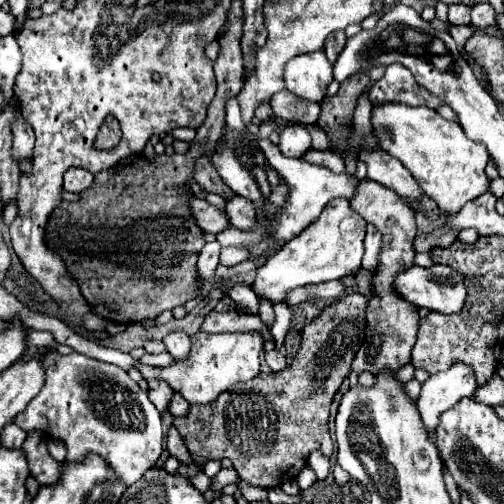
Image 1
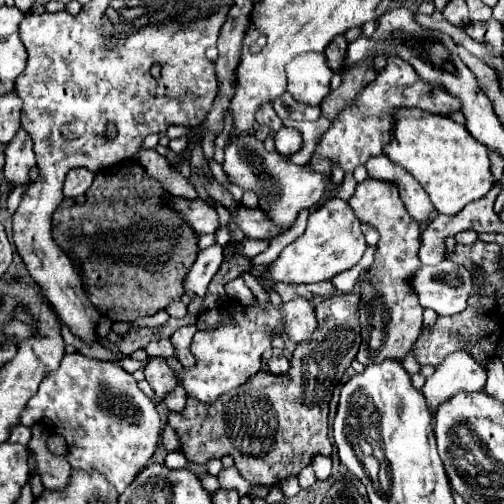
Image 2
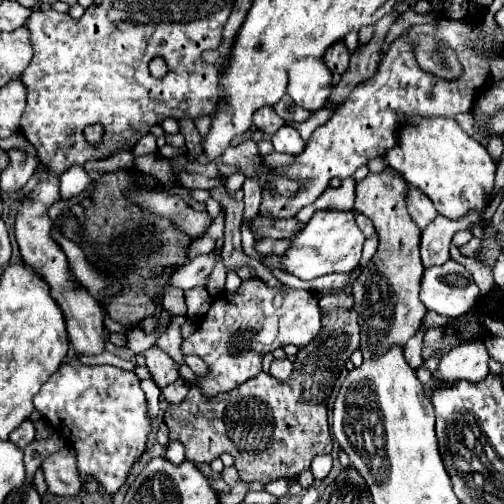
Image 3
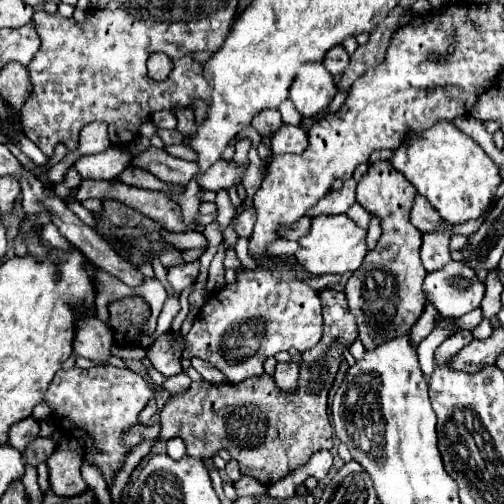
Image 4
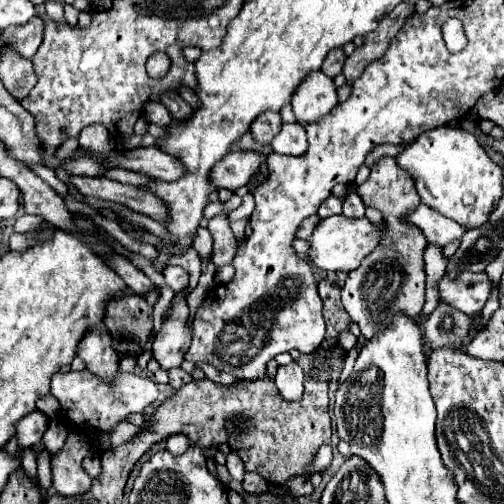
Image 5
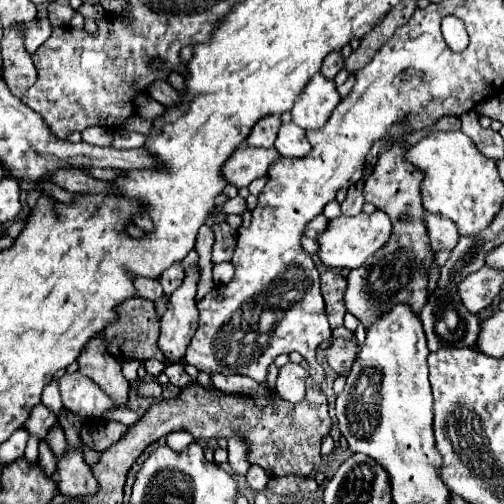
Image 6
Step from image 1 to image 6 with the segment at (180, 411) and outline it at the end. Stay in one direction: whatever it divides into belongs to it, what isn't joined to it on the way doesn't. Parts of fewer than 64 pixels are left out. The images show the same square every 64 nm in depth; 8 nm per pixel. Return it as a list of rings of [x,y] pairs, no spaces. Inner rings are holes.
[[[168,364],[166,366],[166,376],[170,378],[170,384],[174,384],[174,386],[178,386],[178,388],[184,388],[192,378],[186,374],[186,370],[184,370],[184,364]]]

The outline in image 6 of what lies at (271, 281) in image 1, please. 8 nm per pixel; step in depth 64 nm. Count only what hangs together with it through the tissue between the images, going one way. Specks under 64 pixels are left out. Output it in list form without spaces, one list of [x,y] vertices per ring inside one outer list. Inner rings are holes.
[[[376,210],[374,214],[366,216],[366,214],[358,214],[354,218],[348,218],[348,216],[338,216],[338,218],[332,218],[326,226],[326,230],[320,234],[318,238],[318,258],[324,266],[328,268],[360,268],[366,258],[370,258],[378,248],[382,248],[388,240],[392,232],[392,224],[388,220],[388,216],[380,210]]]

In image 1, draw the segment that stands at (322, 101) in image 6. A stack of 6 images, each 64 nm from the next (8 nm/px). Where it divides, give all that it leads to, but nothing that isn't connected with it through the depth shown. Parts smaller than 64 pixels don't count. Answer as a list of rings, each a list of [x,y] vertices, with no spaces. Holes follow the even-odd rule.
[[[324,50],[300,54],[284,66],[286,88],[310,102],[322,102],[328,84],[332,82],[332,64]]]

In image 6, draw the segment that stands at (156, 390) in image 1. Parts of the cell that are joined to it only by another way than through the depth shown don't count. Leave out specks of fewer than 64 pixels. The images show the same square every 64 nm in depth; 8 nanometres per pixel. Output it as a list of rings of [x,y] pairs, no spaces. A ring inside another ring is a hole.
[[[186,268],[186,280],[176,292],[172,292],[168,310],[160,320],[162,330],[158,338],[158,348],[160,352],[164,352],[168,364],[182,362],[186,348],[196,332],[198,310],[196,310],[194,294],[196,294],[198,276],[200,276],[198,268]]]

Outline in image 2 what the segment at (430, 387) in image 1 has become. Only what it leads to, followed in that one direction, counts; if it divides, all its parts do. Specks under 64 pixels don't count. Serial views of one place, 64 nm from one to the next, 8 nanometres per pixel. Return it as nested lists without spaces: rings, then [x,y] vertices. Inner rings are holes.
[[[460,350],[452,352],[436,368],[436,372],[430,378],[426,378],[426,384],[422,386],[420,392],[434,416],[436,408],[440,408],[444,400],[456,396],[456,392],[476,392],[484,388],[484,384],[486,384],[484,366],[480,366],[468,352]]]

